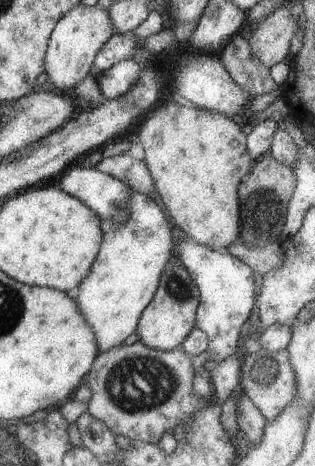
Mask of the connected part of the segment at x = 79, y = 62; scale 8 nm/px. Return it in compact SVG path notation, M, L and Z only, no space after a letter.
M80 3L76 8L72 8L58 21L48 39L44 56L44 72L48 75L47 81L63 93L72 92L75 86L78 86L90 74L94 59L102 50L102 46L115 35L108 12L102 10L99 5L88 8Z

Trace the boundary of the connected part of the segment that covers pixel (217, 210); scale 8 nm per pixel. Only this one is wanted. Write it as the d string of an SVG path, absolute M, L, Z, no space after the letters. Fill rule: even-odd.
M174 100L152 109L135 136L144 148L144 164L177 232L215 250L238 242L238 189L252 168L242 127L224 114L184 106Z

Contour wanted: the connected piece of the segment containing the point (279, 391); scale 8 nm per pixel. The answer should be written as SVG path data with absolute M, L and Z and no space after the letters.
M262 347L258 352L246 354L243 357L240 373L239 391L243 392L267 422L276 420L282 410L286 410L288 404L292 404L296 396L296 374L290 364L289 352L287 349L269 351Z

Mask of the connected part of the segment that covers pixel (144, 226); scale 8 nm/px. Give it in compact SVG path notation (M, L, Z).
M130 191L128 200L132 216L124 222L102 220L102 242L90 274L80 282L73 296L92 328L98 352L120 346L130 334L136 333L138 320L154 298L162 278L162 270L175 255L177 235L171 232L166 214L160 206L140 192Z

